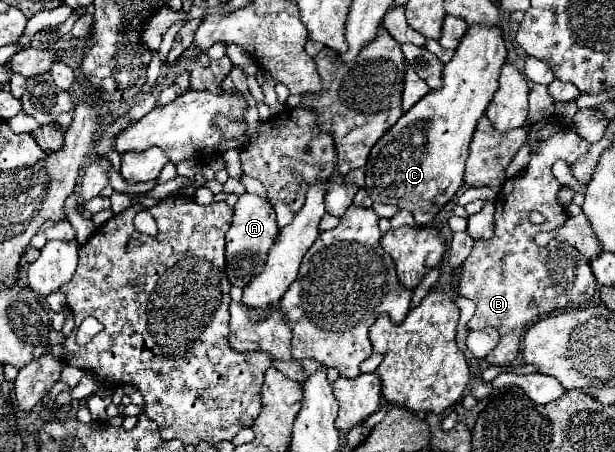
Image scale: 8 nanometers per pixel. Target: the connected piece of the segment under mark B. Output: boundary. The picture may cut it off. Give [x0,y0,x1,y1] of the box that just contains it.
[457,131,597,365]

